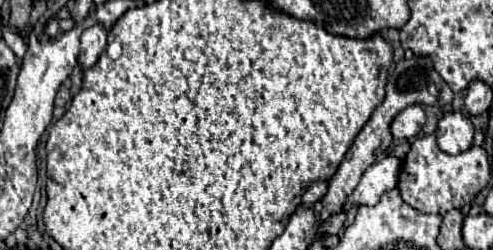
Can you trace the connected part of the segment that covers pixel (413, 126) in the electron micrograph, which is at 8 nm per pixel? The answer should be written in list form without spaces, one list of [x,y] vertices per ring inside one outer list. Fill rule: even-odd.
[[[409,106],[403,112],[399,112],[391,122],[391,134],[399,140],[411,140],[421,132],[425,120],[427,118],[421,106]]]

